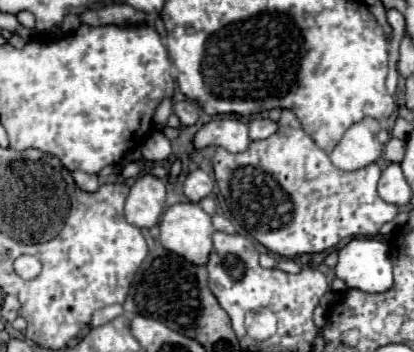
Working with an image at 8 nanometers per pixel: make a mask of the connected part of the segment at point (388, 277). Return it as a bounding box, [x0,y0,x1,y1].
[335,239,393,293]

